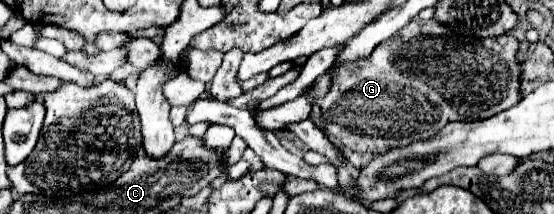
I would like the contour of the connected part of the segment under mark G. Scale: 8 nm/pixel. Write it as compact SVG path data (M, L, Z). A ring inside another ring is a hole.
M413 20L399 34L379 44L371 56L347 64L337 64L327 96L311 104L309 118L317 126L323 126L327 120L327 138L339 150L353 150L361 154L371 152L373 156L379 156L383 152L389 152L393 148L393 142L411 144L415 140L427 140L449 122L489 118L499 110L515 106L523 98L523 70L517 60L519 46L521 42L511 34L483 40L463 40L463 36L437 20Z

